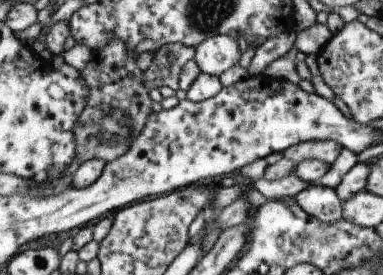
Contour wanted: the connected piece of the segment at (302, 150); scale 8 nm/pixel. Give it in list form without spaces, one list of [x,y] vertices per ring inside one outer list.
[[[305,141],[290,146],[282,153],[283,157],[289,159],[294,166],[305,159],[317,159],[330,165],[341,149],[342,146],[335,141]]]

